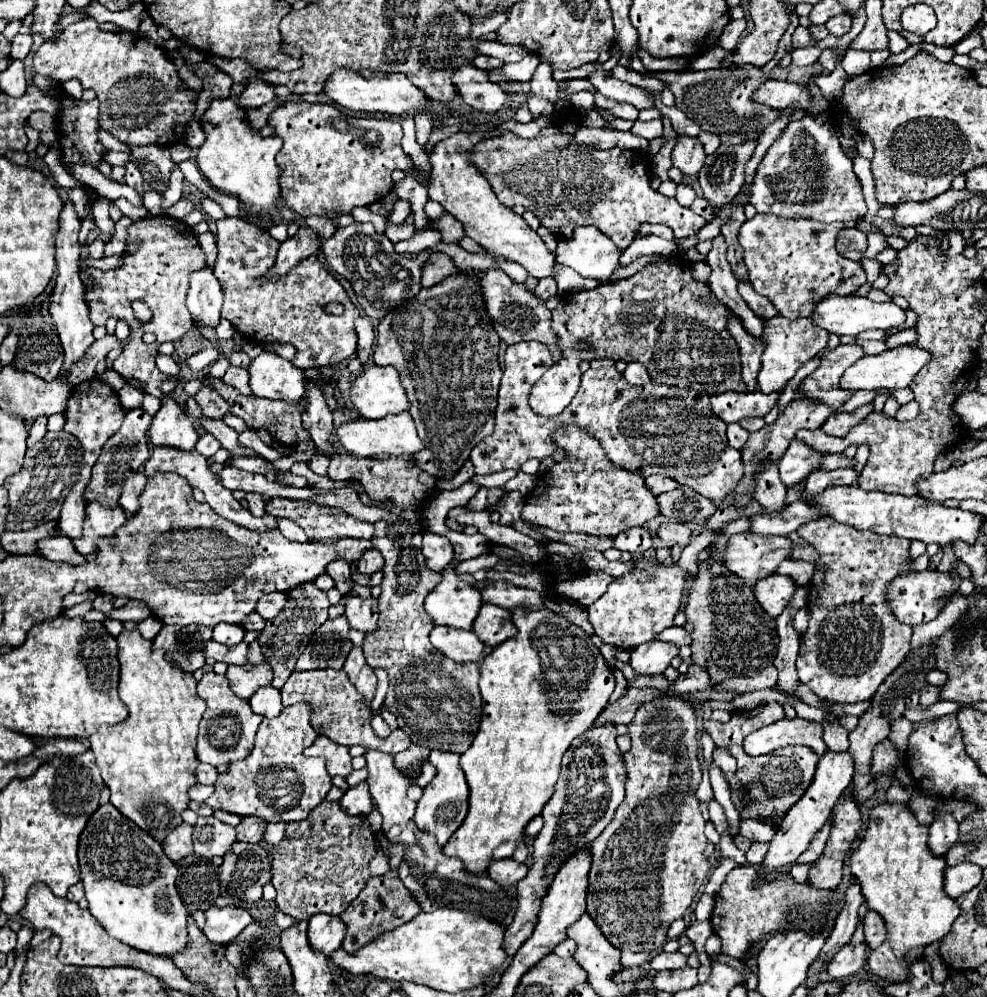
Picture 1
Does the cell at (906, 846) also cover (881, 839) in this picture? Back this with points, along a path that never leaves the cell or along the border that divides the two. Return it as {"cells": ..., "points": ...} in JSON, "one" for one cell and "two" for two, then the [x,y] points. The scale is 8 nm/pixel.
{"cells":"one","points":[[893,843]]}

